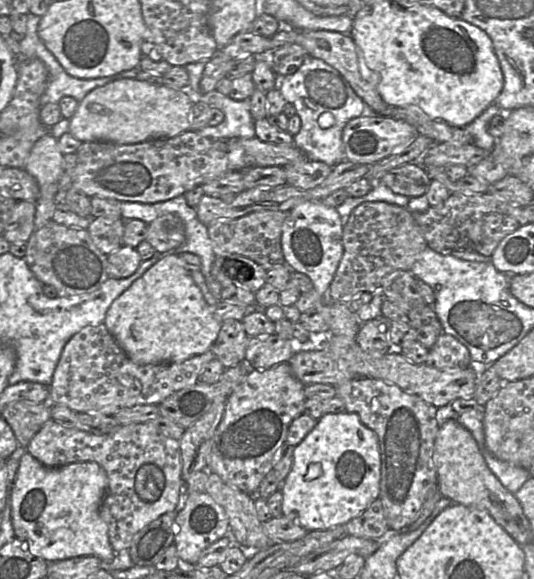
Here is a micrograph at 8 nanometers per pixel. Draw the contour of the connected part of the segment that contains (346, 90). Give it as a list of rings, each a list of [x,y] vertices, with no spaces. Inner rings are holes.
[[[306,55],[300,68],[294,74],[282,77],[275,88],[287,103],[294,105],[296,114],[301,118],[301,128],[294,136],[294,145],[303,151],[306,158],[324,162],[332,168],[345,161],[344,127],[351,119],[373,111],[340,72],[323,60]]]

